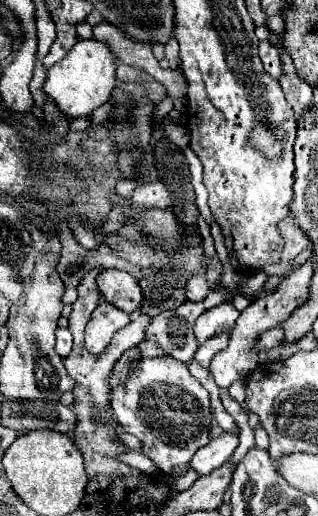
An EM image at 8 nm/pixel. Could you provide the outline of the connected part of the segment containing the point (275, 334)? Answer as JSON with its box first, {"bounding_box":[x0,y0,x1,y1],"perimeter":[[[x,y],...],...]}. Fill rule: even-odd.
{"bounding_box":[256,327,284,351],"perimeter":[[[274,327],[274,329],[266,331],[266,333],[262,333],[262,337],[258,337],[256,351],[262,351],[262,349],[272,349],[272,347],[280,345],[280,341],[284,341],[284,329]]]}

